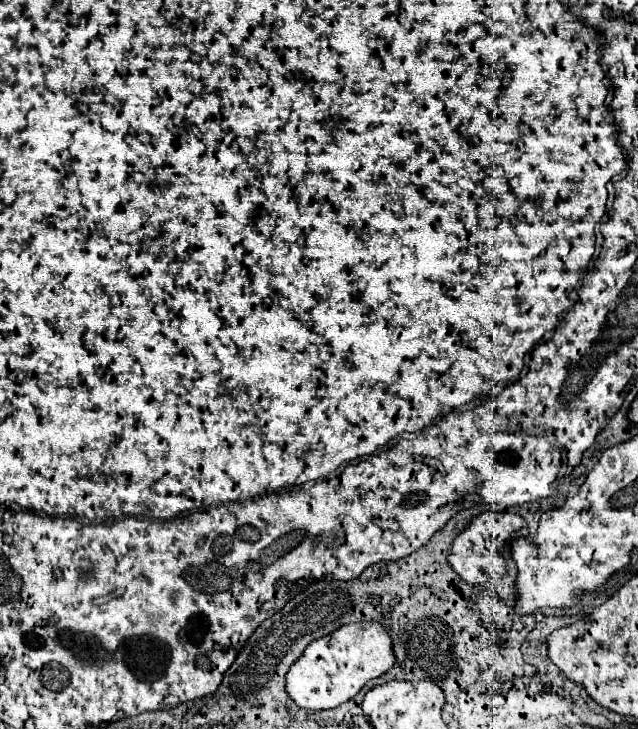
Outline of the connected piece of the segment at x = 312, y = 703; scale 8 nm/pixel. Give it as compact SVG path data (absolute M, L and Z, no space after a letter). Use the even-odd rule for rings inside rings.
M375 620L369 622L355 622L341 626L339 630L321 638L321 652L315 652L317 640L313 640L303 656L291 666L287 674L287 688L289 697L297 706L310 710L327 710L337 708L343 698L353 698L367 680L379 678L391 670L395 664L393 654L393 640L389 630ZM333 686L333 690L329 690Z

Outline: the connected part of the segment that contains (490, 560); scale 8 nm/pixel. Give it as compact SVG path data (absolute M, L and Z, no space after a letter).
M483 512L475 516L473 522L469 522L469 526L453 540L449 550L449 564L453 566L453 572L467 584L483 584L487 580L499 582L505 574L505 560L501 558L503 546L509 536L521 528L527 528L527 522L517 512Z

